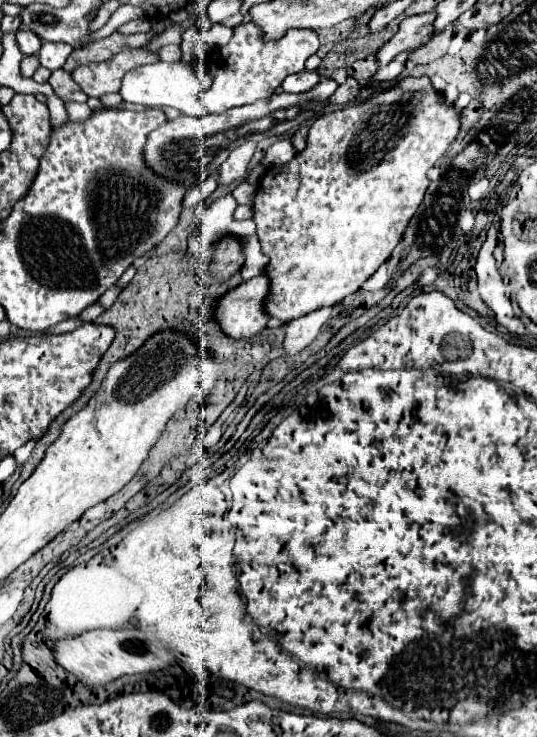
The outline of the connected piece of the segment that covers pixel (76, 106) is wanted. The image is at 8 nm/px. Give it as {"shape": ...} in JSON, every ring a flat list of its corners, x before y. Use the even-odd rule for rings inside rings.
{"shape":[[65,101,65,109,69,115,69,121,85,121,91,113,87,103,75,103,75,101]]}

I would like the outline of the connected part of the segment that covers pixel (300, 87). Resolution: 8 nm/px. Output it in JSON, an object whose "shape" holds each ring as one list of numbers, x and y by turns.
{"shape":[[301,71,301,73,285,77,281,87,287,93,303,93,303,91,309,91,317,83,319,83,319,73,317,71]]}

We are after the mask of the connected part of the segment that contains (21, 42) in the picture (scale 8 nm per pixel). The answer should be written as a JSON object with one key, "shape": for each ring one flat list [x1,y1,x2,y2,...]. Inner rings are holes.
{"shape":[[23,27,21,31,17,31,17,47,23,55,37,55,37,51,41,47,41,39]]}

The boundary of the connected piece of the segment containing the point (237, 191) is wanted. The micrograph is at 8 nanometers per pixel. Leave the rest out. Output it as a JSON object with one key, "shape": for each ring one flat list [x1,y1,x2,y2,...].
{"shape":[[245,178,232,192,239,205,252,205,257,189]]}

